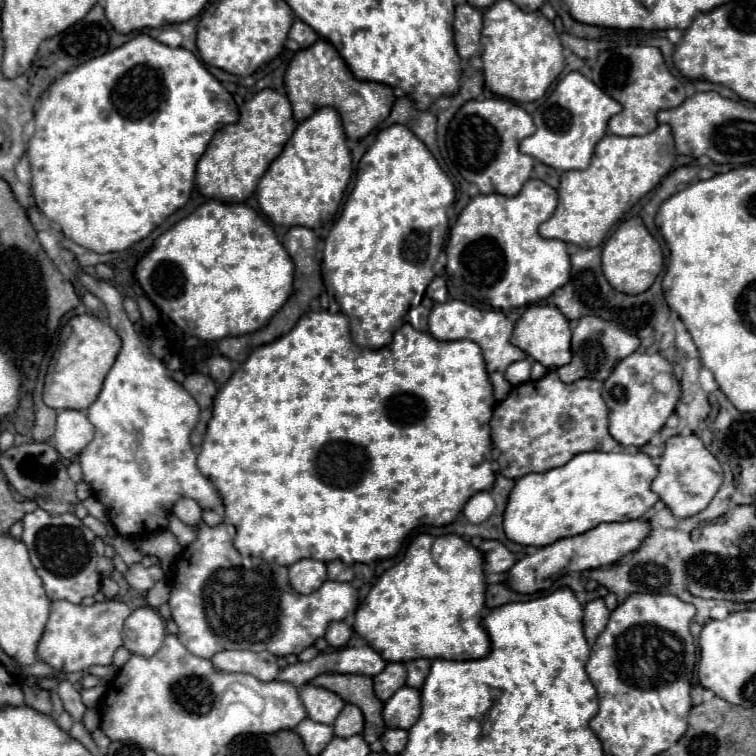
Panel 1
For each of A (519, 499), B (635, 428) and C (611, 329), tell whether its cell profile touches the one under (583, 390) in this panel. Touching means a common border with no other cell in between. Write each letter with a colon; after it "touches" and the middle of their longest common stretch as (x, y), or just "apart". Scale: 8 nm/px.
A: touches (553, 467)
B: touches (608, 415)
C: touches (576, 379)

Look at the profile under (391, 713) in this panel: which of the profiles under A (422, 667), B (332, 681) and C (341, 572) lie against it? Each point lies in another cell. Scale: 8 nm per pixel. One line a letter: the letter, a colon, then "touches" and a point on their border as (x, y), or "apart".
A: touches (412, 687)
B: touches (382, 717)
C: apart

